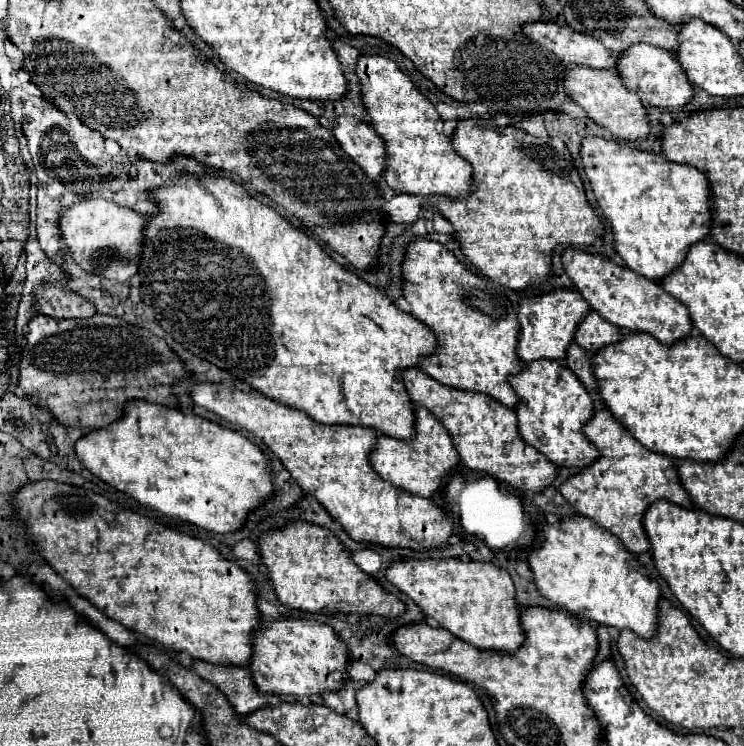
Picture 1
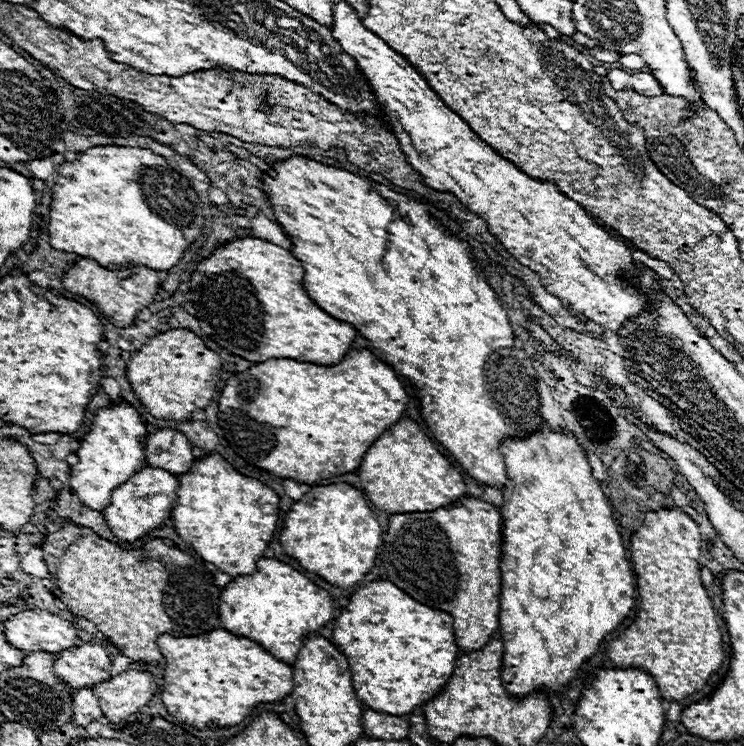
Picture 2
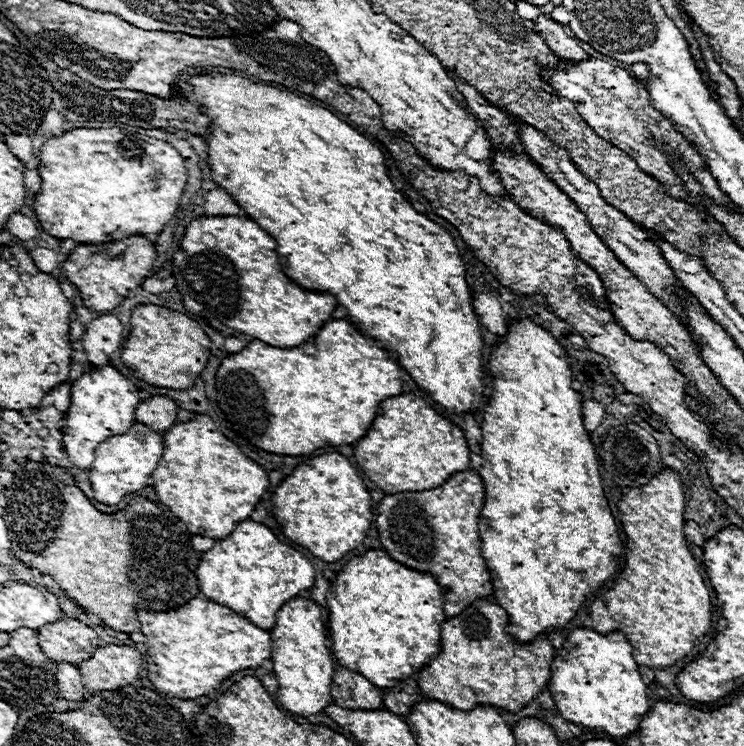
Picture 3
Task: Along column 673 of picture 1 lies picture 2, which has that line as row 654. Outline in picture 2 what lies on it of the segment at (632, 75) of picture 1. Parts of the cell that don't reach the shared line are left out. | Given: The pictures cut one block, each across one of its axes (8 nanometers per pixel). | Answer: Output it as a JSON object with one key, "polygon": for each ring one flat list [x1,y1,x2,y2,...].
{"polygon":[[82,642,80,646,72,646,62,650,60,654,54,654,54,674,66,682,72,688,92,688,98,682,104,682,106,678,110,678,110,656,108,652,96,644,96,642]]}

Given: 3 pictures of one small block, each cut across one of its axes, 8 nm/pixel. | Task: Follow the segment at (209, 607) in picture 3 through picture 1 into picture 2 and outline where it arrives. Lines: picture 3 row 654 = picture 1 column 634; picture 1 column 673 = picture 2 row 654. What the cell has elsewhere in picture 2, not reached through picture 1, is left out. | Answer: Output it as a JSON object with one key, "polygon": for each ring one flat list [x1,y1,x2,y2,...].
{"polygon":[[224,628,200,636,162,634,156,644,164,656,164,680,160,700,178,720,196,728,236,726,256,704,282,700,292,692,292,668,256,644]]}

